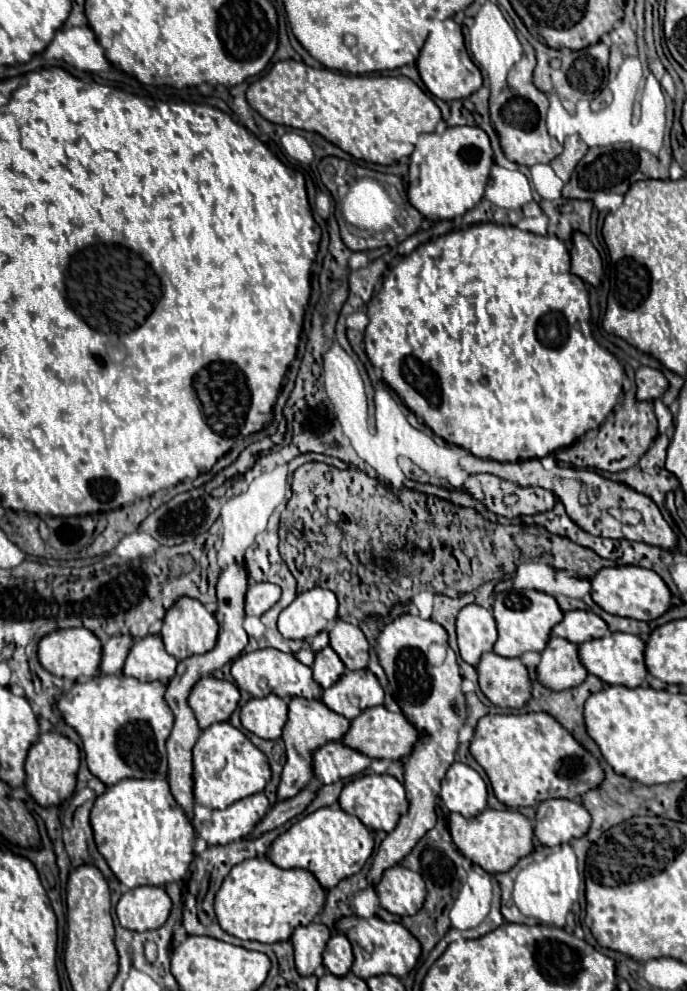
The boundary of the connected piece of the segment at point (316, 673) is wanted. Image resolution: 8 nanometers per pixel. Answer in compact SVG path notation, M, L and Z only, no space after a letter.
M327 646L319 654L315 654L315 662L313 662L311 670L313 670L313 678L323 688L333 686L347 672L345 664L341 662L341 658L337 658L337 652L331 646Z

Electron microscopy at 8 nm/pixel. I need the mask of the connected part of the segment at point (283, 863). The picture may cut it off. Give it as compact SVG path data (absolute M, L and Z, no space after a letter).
M319 808L277 836L271 844L269 858L279 868L305 868L313 872L319 884L329 890L337 886L339 880L357 874L365 866L371 852L373 834L357 816L347 814L341 808Z

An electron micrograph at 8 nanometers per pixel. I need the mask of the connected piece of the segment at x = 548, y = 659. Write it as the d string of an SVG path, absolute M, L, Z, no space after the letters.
M555 634L541 654L537 672L539 682L553 690L573 688L587 678L587 668L579 660L579 646Z

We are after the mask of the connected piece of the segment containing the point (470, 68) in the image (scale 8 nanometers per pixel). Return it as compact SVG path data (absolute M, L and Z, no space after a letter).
M455 26L455 30L445 28L445 30L431 32L417 58L417 70L421 74L425 88L441 100L469 98L473 92L477 92L481 88L481 82L483 82L479 68L473 64L473 60L467 54L461 26Z

